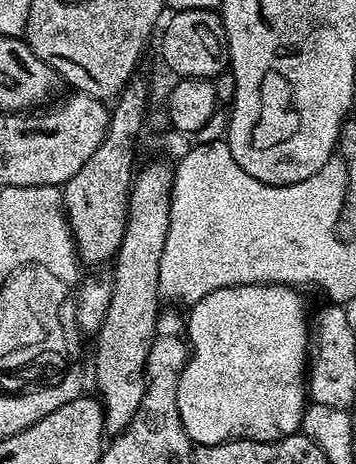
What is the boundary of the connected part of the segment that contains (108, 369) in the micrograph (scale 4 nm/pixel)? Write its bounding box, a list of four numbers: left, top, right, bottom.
[94,164,175,435]

